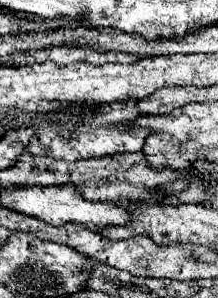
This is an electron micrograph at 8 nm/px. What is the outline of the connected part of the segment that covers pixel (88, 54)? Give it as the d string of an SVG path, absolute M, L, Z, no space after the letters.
M53 47L51 51L39 51L37 55L29 55L29 63L43 63L43 61L53 61L57 65L69 65L73 61L87 61L87 63L133 63L137 61L137 55L127 55L127 53L99 53L97 49L89 47Z

